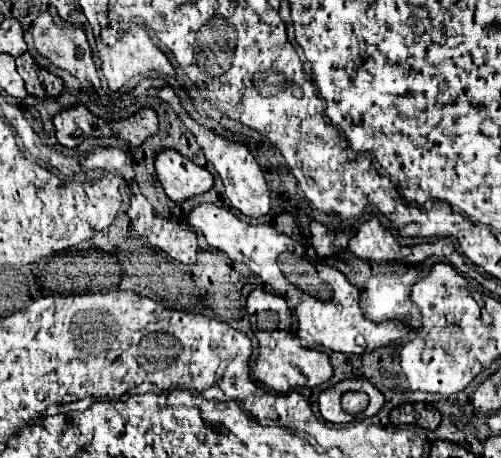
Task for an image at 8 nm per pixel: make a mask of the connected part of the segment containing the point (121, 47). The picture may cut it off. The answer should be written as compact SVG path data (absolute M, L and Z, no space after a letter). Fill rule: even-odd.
M132 24L128 30L120 32L118 42L112 48L106 48L106 46L98 48L98 54L100 54L100 60L102 60L102 72L104 72L106 80L108 80L110 90L120 90L124 84L130 82L132 76L142 74L142 72L150 72L150 70L156 70L156 72L160 72L164 76L176 76L174 66L168 62L164 52L158 46L152 44L152 40L146 34L144 26Z

